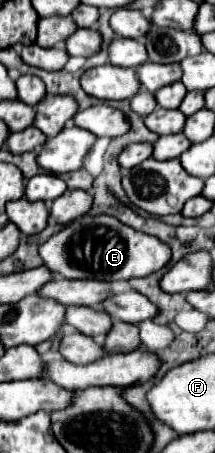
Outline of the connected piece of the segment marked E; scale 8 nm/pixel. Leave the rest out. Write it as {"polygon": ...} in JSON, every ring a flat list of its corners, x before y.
{"polygon":[[82,216,44,242,40,256,44,264,62,278,132,280,164,268,172,258,172,250,156,236,138,232,112,216]]}

